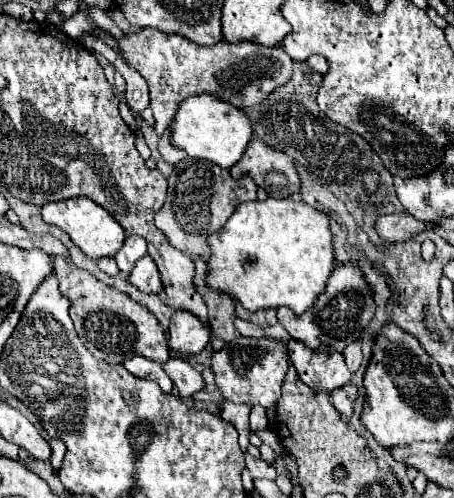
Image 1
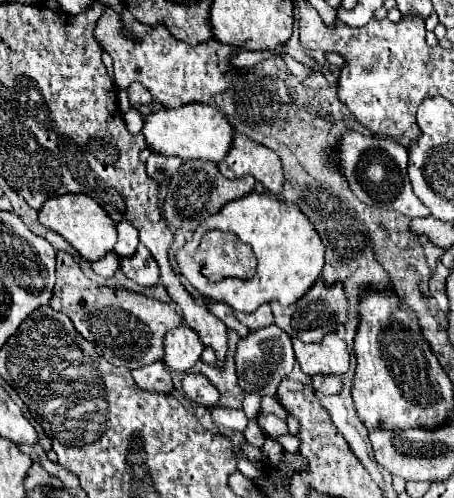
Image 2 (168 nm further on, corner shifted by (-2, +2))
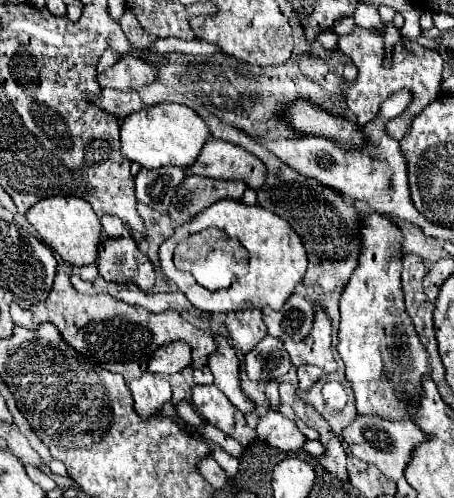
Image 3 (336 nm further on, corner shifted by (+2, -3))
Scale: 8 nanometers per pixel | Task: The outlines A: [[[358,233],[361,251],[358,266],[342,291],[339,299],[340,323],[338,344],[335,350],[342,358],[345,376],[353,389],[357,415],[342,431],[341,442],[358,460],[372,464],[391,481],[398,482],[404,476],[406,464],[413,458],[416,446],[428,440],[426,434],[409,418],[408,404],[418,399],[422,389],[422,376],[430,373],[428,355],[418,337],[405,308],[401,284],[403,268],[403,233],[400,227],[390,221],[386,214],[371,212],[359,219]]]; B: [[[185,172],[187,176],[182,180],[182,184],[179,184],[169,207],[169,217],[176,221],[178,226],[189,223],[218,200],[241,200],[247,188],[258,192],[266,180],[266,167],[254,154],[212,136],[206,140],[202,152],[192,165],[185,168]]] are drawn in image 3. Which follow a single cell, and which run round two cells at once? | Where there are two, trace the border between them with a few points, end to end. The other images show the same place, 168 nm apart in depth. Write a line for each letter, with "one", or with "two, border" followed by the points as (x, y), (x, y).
A: two, border (357, 414), (377, 414), (391, 421), (408, 418)
B: two, border (187, 174), (222, 179), (238, 179), (247, 187)

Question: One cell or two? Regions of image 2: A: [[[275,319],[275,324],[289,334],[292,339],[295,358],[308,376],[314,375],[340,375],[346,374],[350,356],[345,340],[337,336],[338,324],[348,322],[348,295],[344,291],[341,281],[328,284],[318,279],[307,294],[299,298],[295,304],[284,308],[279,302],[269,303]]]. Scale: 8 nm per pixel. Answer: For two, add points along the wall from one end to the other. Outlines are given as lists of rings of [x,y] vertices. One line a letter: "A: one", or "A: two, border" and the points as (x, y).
A: two, border (335, 333), (328, 333), (320, 341), (311, 343), (305, 343), (296, 338), (292, 339)

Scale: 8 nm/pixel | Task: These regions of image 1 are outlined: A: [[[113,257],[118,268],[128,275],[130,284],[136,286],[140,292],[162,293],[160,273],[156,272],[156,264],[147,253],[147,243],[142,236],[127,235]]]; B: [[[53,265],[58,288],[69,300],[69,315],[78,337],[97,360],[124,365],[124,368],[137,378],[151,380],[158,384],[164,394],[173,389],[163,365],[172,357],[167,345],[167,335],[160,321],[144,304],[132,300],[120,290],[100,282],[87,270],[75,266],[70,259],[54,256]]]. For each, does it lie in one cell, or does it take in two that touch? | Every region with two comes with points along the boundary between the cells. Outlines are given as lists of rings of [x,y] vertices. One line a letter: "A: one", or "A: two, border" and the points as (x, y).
A: two, border (146, 253), (132, 265), (128, 275)
B: two, border (124, 364), (128, 358), (140, 356), (152, 359), (162, 365)

